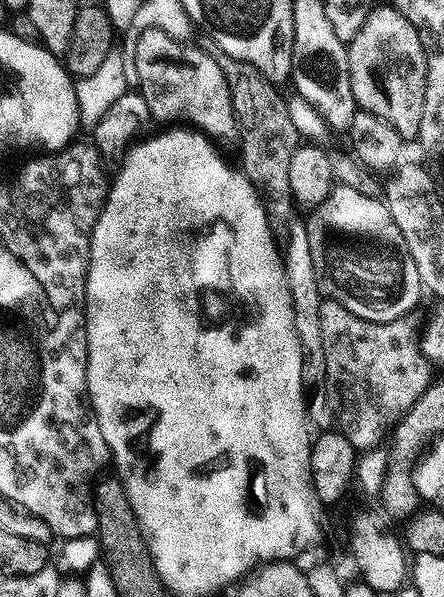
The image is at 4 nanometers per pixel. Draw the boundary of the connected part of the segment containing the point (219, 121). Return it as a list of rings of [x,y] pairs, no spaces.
[[[182,46],[179,52],[141,52],[133,53],[136,58],[137,91],[141,92],[144,102],[148,102],[151,117],[157,120],[191,120],[191,125],[205,132],[209,137],[235,135],[236,120],[233,108],[233,94],[220,66],[208,53],[199,51],[197,47]]]

